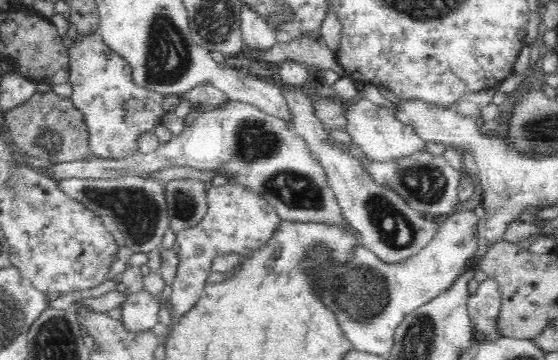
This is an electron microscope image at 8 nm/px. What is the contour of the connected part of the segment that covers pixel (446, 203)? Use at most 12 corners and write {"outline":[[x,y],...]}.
{"outline":[[342,145],[372,183],[424,219],[456,211],[460,173],[422,149],[380,161]]}

